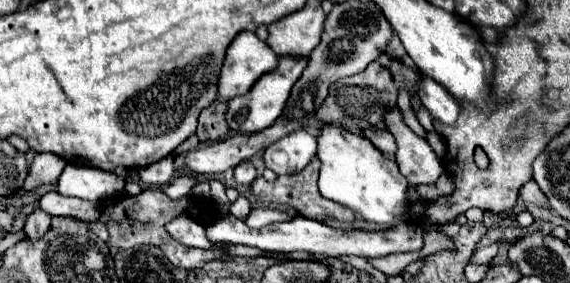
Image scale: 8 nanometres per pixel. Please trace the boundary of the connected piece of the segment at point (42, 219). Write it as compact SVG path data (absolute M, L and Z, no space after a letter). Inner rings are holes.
M37 208L27 214L23 230L27 232L29 238L39 238L39 234L45 234L45 230L49 230L49 226L51 226L51 216L47 212L43 212L41 208Z

